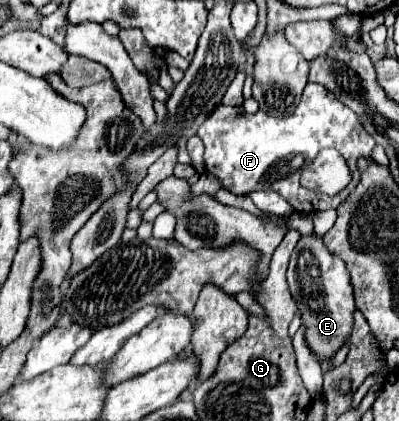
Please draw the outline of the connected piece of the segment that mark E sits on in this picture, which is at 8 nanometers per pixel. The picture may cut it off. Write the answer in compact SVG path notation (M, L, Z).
M302 236L290 256L290 266L288 266L288 286L292 292L294 302L300 308L304 326L306 326L306 342L312 348L312 352L322 360L322 358L332 358L336 350L350 338L352 330L352 314L354 314L354 294L352 294L352 284L350 284L350 274L342 260L334 254L328 252L326 244L322 242L322 236Z

